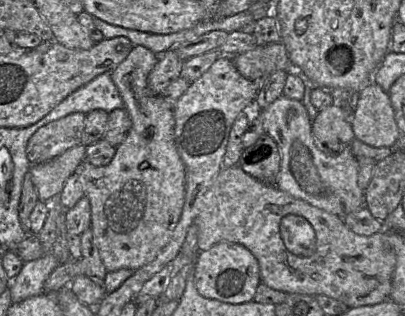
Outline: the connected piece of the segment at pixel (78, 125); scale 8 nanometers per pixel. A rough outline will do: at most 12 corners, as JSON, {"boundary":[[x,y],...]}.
{"boundary":[[86,114],[40,127],[29,139],[31,165],[82,144]]}

